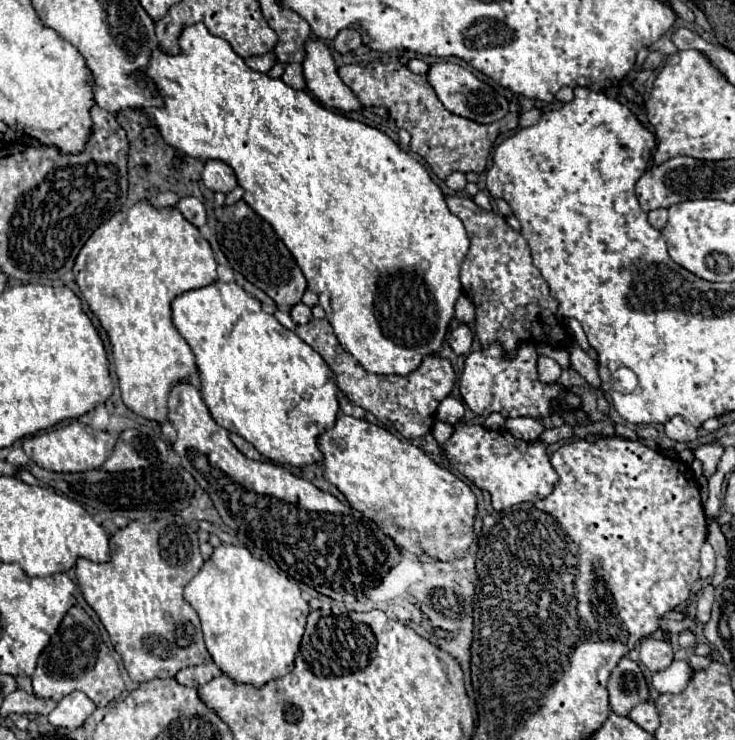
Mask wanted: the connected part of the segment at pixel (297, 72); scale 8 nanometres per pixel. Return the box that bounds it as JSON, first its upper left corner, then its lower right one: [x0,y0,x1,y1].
[281,65,305,89]

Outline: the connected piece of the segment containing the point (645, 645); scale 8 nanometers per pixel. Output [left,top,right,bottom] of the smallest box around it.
[639,637,673,673]

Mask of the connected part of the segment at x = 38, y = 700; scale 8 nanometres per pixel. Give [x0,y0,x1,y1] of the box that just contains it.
[1,689,55,717]

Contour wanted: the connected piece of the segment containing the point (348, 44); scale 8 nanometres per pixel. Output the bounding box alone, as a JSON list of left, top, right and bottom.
[335,29,361,53]

